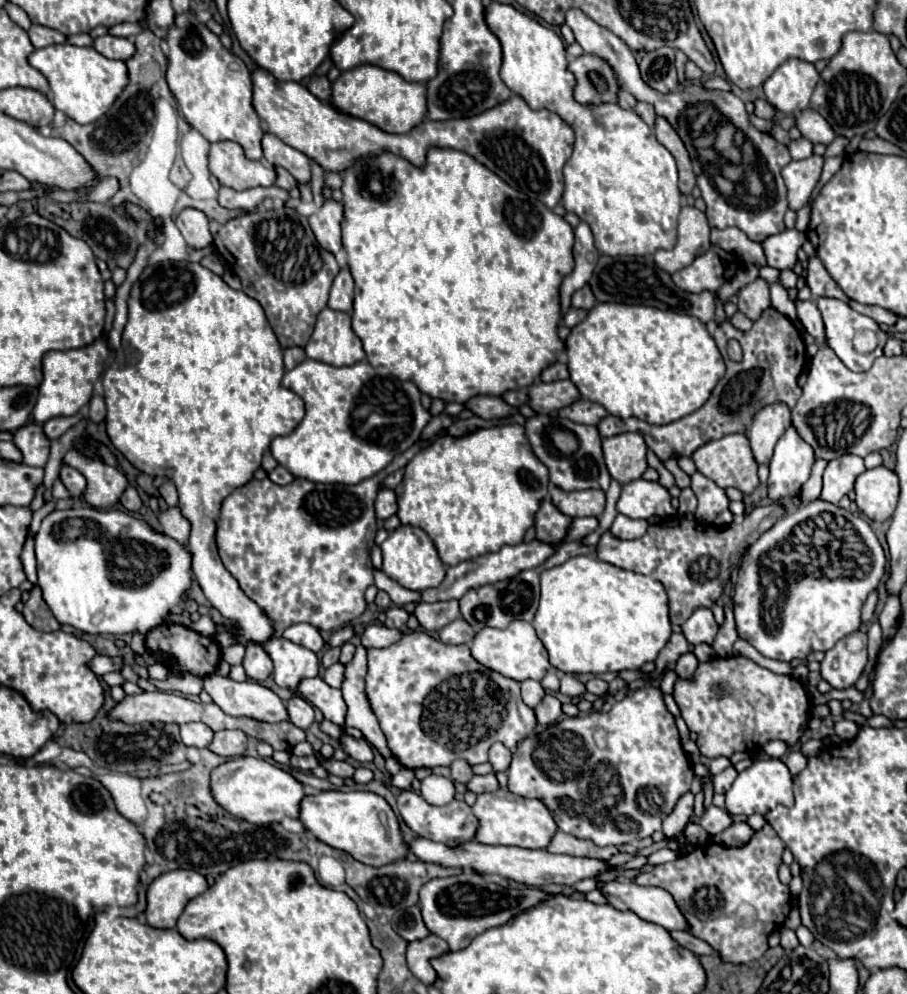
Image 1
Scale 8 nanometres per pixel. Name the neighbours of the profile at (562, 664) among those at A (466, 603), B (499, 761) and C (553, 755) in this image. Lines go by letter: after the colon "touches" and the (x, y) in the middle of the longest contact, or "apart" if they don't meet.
A: touches (539, 596)
B: apart
C: apart

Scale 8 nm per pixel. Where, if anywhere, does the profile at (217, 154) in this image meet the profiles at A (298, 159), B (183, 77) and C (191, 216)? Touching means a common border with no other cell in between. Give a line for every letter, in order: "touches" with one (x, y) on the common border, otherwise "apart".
A: touches (269, 163)
B: touches (241, 146)
C: apart

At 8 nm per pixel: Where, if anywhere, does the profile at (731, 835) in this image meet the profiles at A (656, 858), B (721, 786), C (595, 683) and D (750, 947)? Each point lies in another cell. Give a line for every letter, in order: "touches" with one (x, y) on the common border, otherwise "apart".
A: apart
B: apart
C: apart
D: touches (732, 846)

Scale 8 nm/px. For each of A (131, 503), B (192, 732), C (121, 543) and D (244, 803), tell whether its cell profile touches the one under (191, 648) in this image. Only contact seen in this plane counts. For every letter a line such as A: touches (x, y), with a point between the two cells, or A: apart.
A: apart
B: apart
C: touches (153, 628)
D: apart

